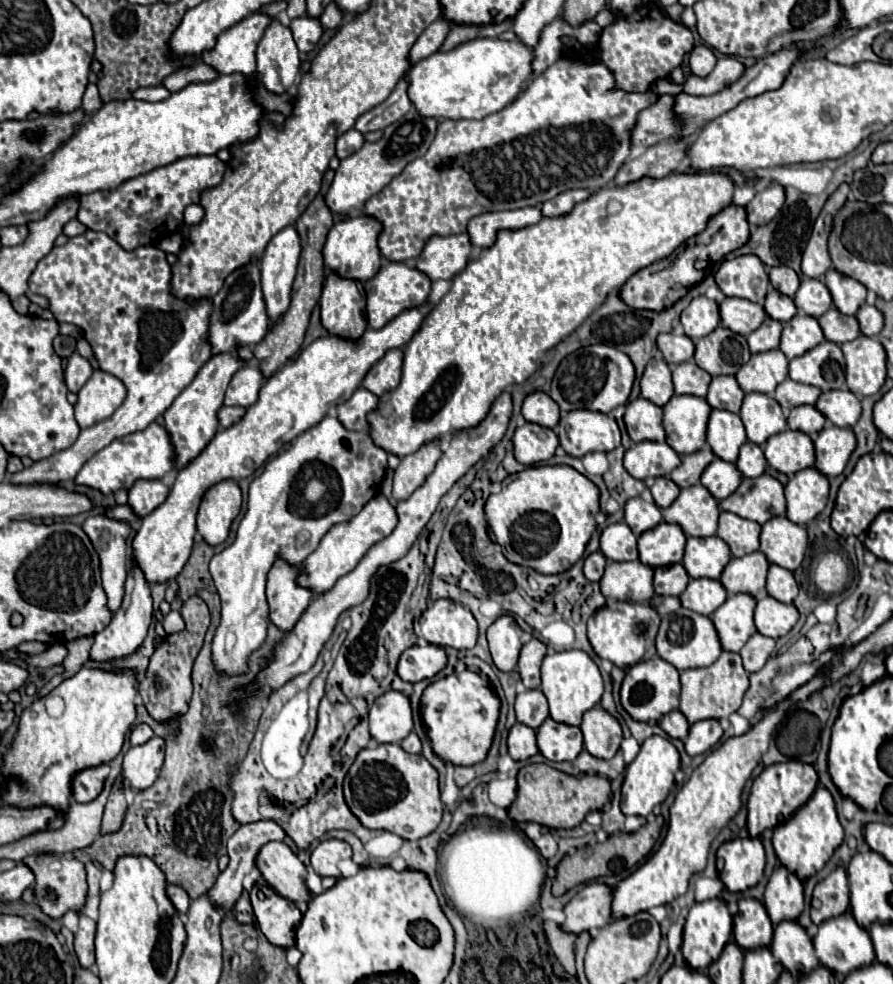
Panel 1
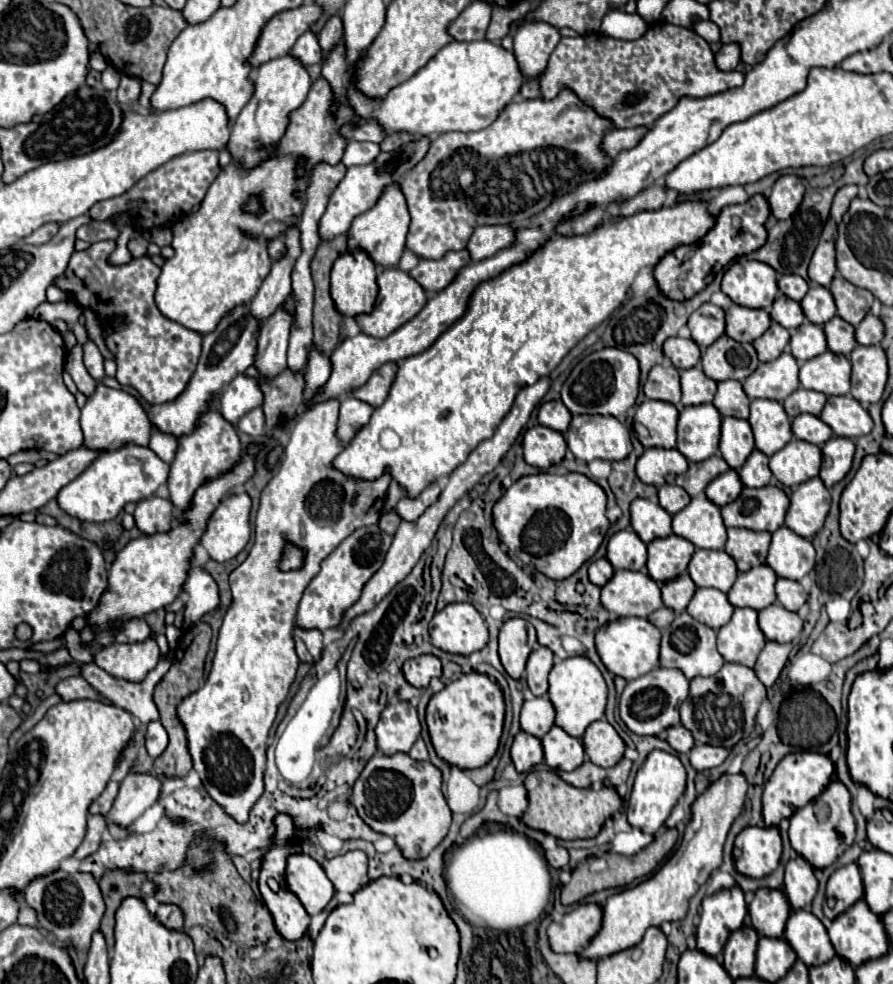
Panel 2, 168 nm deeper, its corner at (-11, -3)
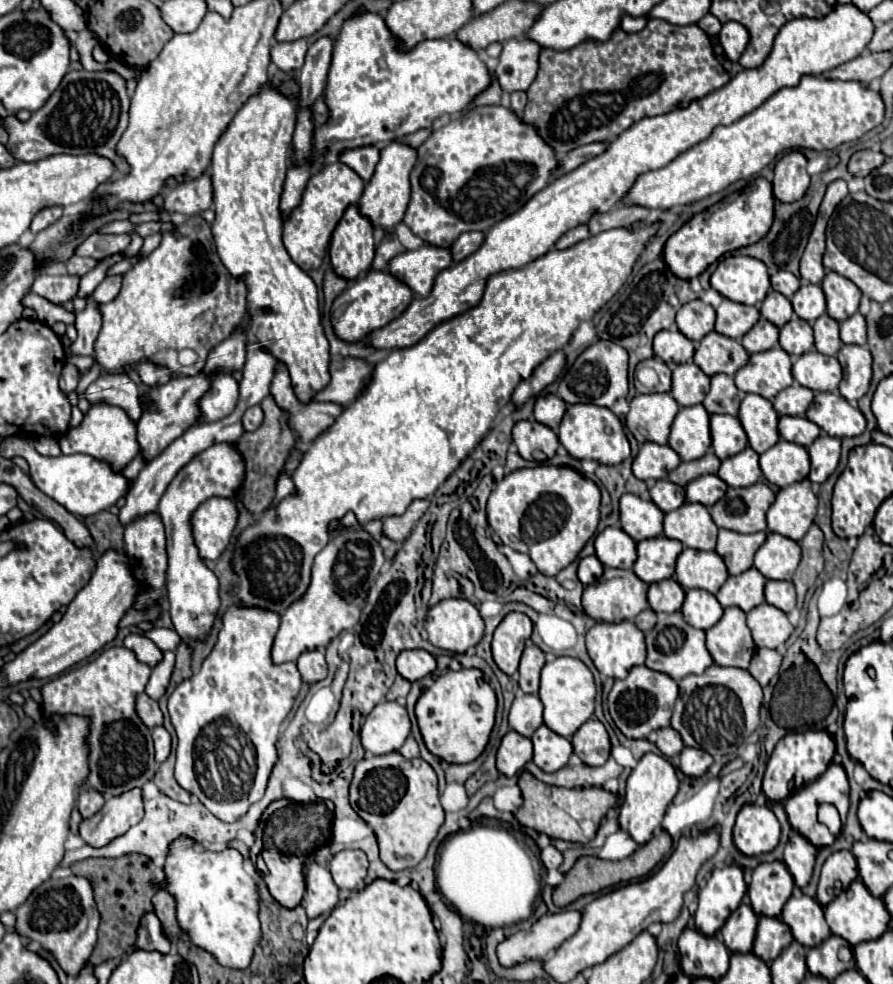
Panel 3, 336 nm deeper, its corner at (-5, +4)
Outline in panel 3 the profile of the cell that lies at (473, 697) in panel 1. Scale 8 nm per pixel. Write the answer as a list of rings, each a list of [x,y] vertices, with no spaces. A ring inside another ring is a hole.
[[[478,669],[446,671],[416,701],[416,721],[428,751],[446,763],[470,763],[486,747],[494,727],[496,695]]]

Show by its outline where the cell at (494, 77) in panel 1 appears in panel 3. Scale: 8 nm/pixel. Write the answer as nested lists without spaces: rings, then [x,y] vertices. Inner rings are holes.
[[[362,11],[360,15],[348,19],[342,33],[334,45],[332,63],[328,71],[328,81],[324,89],[324,101],[328,107],[328,121],[314,127],[312,135],[312,159],[310,163],[324,163],[328,155],[340,157],[346,149],[378,145],[384,141],[398,139],[400,127],[402,137],[418,129],[430,127],[442,113],[456,115],[466,111],[470,101],[490,85],[490,75],[486,63],[478,59],[476,51],[458,43],[456,39],[432,39],[422,41],[412,49],[400,49],[398,39],[390,33],[380,15]]]

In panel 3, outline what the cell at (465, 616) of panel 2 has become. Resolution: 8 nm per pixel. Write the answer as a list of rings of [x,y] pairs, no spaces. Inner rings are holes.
[[[444,599],[442,603],[430,607],[424,629],[428,631],[428,641],[434,647],[452,653],[466,653],[468,647],[474,647],[484,637],[484,621],[478,609],[472,603],[466,603],[466,599]]]

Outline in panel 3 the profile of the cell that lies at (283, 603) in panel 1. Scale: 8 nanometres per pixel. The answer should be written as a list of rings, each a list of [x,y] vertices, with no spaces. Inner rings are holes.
[[[306,651],[306,653],[302,653],[300,659],[296,661],[296,665],[298,665],[298,671],[302,675],[302,681],[308,683],[308,685],[320,683],[328,675],[328,667],[326,667],[322,651]]]

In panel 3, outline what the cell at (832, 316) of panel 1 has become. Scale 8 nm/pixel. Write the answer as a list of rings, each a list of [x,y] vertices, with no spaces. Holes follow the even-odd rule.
[[[822,315],[814,321],[812,325],[814,329],[814,341],[816,341],[816,351],[822,353],[822,355],[836,355],[842,347],[842,341],[840,341],[840,329],[838,329],[838,323],[828,317],[828,315]]]

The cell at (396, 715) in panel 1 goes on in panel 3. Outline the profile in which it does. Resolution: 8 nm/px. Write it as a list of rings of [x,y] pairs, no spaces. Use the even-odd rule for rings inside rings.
[[[396,701],[378,703],[360,729],[362,747],[372,755],[400,751],[408,735],[410,735],[408,713]]]

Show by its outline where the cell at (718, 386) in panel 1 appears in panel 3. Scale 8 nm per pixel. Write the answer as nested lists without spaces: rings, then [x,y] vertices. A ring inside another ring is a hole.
[[[714,375],[710,383],[710,391],[704,399],[704,409],[712,413],[726,413],[726,415],[736,415],[738,407],[742,401],[742,393],[734,385],[734,379],[730,375]]]

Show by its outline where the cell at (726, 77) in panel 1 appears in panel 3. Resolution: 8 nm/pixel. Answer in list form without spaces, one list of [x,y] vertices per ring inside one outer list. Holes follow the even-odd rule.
[[[648,19],[646,27],[638,33],[626,33],[616,29],[604,43],[582,43],[570,51],[558,53],[552,49],[540,51],[538,75],[532,81],[528,93],[528,105],[522,123],[532,125],[558,157],[570,153],[586,143],[612,143],[620,133],[644,117],[664,115],[678,107],[688,107],[692,101],[706,97],[708,93],[724,87],[730,81],[726,69],[714,57],[708,35],[696,25],[672,25],[664,19]]]

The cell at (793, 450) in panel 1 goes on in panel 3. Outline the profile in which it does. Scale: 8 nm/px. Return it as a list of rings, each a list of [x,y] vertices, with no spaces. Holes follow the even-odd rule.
[[[780,439],[774,447],[760,455],[760,471],[762,477],[776,487],[798,483],[810,473],[808,451],[802,445]]]

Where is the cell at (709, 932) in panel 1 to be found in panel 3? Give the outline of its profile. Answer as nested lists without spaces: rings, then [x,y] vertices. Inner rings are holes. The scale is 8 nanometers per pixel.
[[[738,865],[714,869],[706,887],[698,893],[698,909],[694,913],[696,927],[704,935],[716,935],[728,915],[742,903],[746,895],[744,871]]]

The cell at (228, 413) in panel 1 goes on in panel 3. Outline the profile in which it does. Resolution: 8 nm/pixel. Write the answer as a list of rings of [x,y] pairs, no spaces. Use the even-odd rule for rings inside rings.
[[[260,405],[248,407],[244,417],[242,417],[242,423],[244,423],[246,431],[256,431],[262,425],[262,409],[260,409]]]

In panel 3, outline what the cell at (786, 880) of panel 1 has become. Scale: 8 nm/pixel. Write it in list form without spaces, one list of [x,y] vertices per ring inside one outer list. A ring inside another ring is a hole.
[[[794,831],[790,835],[790,841],[784,851],[784,863],[788,865],[788,871],[792,873],[794,883],[798,887],[806,887],[806,883],[810,881],[814,861],[816,861],[816,851],[818,849],[800,833]]]

